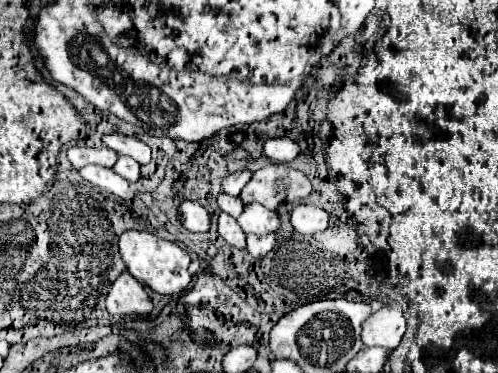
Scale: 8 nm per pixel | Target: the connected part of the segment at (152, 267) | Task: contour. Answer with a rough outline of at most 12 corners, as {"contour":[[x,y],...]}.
{"contour":[[126,230],[120,254],[134,278],[172,296],[190,284],[190,254]]}

